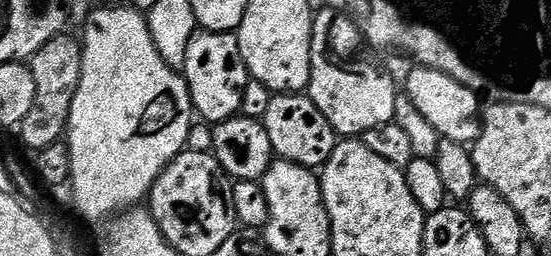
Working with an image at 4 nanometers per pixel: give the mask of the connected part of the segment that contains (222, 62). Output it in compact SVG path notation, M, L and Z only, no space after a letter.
M198 31L189 40L183 75L193 99L193 111L202 121L216 126L242 111L249 91L250 74L239 54L239 42L231 32Z

